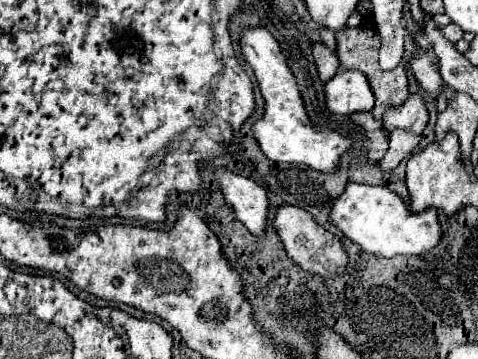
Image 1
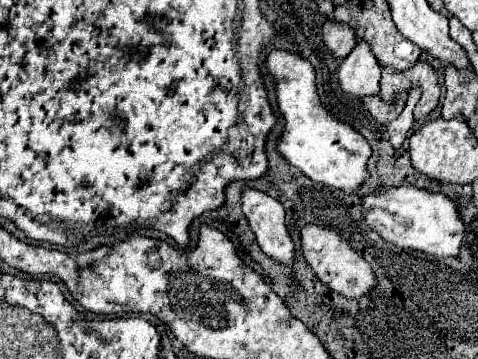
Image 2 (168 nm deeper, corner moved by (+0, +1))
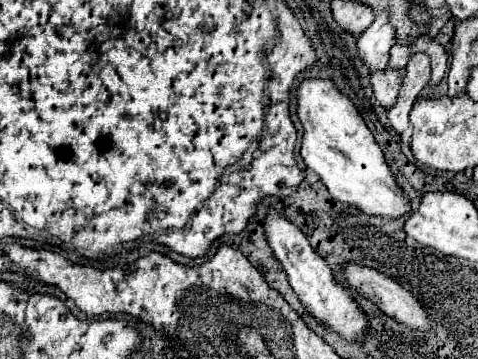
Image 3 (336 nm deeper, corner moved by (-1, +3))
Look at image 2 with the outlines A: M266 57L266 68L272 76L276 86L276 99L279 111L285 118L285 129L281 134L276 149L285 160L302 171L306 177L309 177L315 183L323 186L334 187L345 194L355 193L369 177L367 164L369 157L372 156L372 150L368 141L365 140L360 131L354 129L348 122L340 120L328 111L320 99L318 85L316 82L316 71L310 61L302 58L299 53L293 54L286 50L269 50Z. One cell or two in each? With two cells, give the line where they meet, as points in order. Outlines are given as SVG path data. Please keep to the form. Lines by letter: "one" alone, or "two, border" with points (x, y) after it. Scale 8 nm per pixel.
A: one

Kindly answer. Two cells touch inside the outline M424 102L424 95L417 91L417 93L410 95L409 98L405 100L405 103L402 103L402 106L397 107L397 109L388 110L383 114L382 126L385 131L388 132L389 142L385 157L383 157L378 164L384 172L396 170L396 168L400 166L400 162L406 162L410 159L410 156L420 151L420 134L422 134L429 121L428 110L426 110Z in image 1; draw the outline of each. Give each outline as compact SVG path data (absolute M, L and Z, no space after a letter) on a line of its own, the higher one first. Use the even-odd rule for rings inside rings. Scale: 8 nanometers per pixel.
M417 91L410 95L402 106L385 112L382 117L382 126L385 131L390 133L393 130L403 129L416 135L422 134L429 121L424 102L424 95Z
M403 129L393 130L388 133L388 149L379 164L384 172L392 172L400 166L400 162L406 162L410 156L420 151L420 135L413 134Z

